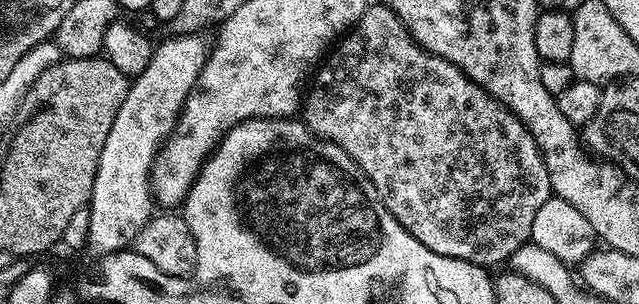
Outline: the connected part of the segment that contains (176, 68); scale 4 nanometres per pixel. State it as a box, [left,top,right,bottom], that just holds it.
[88,35,204,253]

